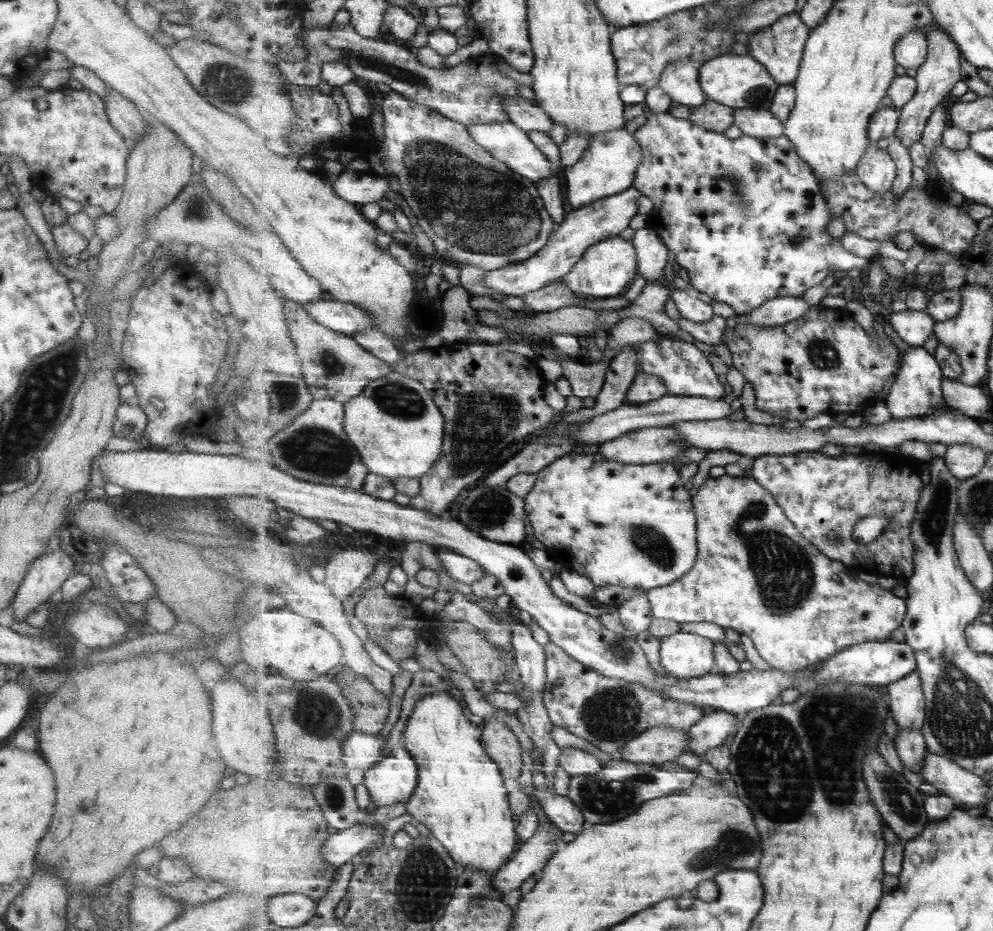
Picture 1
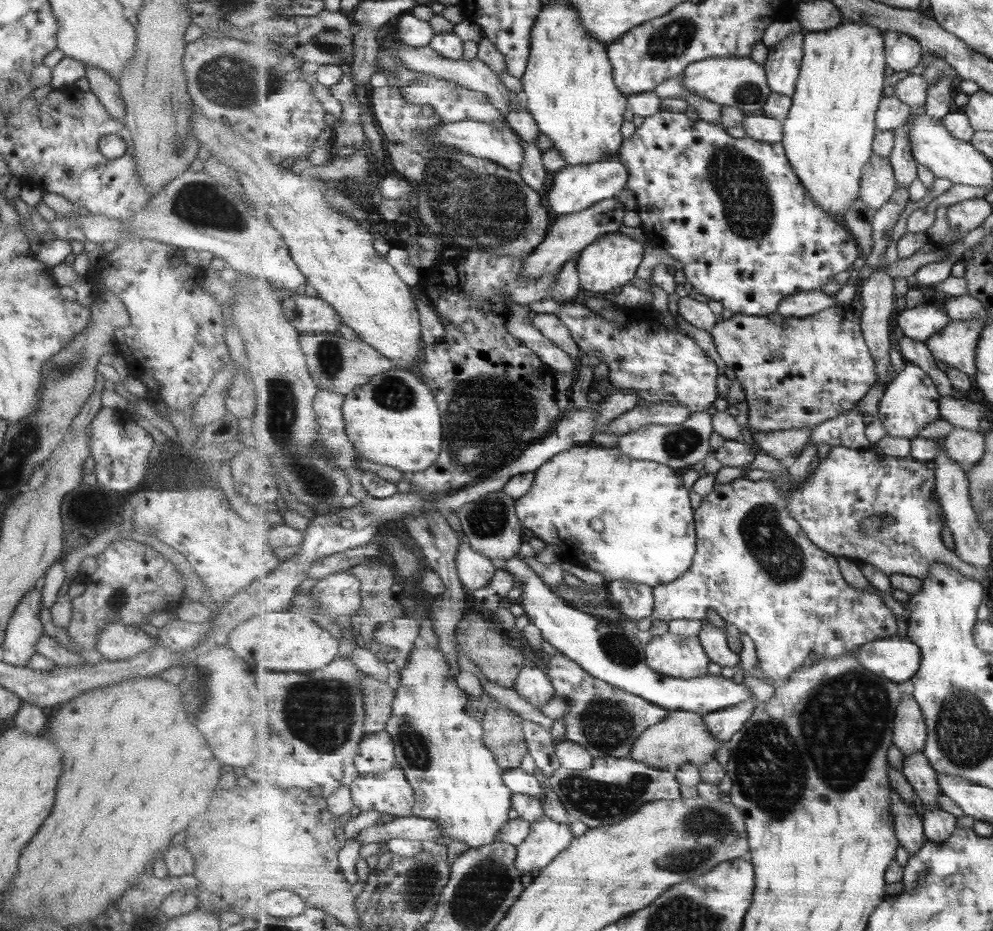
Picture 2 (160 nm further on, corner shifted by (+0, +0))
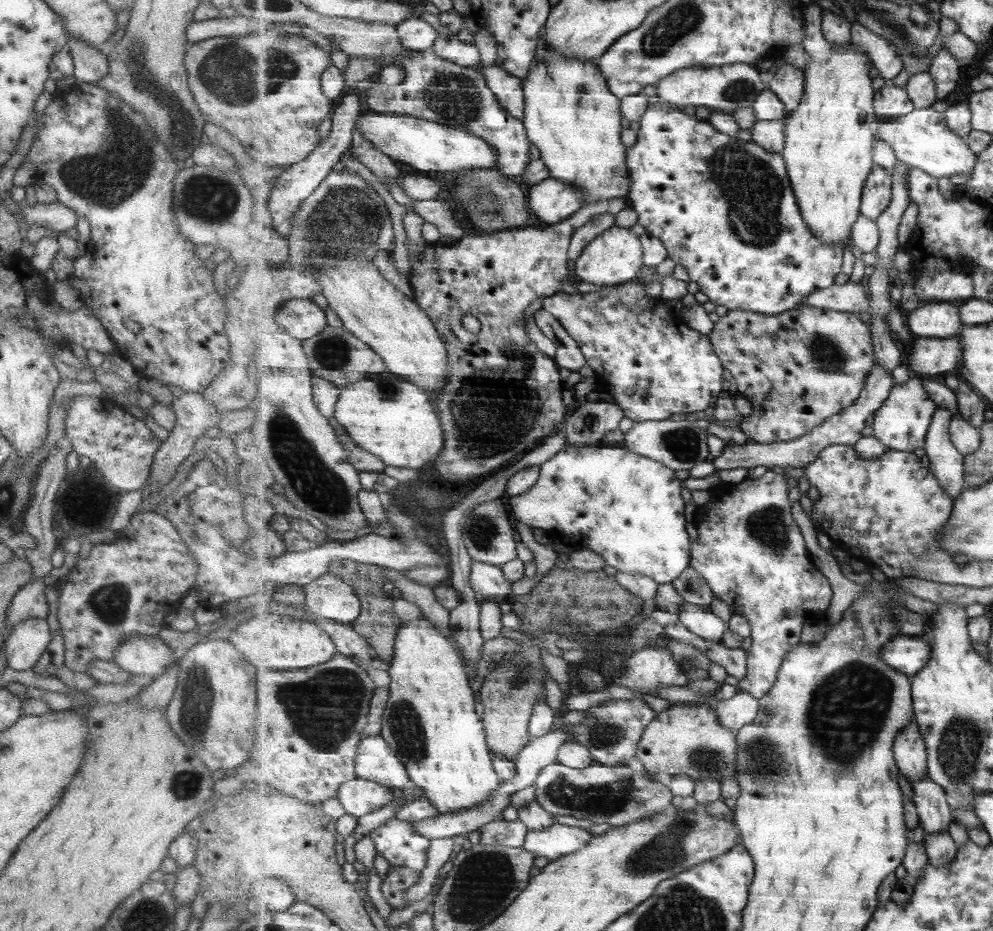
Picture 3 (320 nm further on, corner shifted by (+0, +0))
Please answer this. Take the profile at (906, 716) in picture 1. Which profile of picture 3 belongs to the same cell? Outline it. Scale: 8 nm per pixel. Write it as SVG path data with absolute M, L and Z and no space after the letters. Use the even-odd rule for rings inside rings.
M915 720L898 734L894 751L900 772L912 785L928 776L928 747Z

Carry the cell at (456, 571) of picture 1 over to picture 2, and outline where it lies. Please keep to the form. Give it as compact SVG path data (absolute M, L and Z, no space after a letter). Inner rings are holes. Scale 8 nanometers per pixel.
M468 541L461 543L457 568L460 580L469 594L489 586L499 569L496 562L475 552Z

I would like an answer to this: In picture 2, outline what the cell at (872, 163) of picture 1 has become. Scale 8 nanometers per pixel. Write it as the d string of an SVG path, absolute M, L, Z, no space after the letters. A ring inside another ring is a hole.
M874 154L865 167L860 196L874 214L881 210L896 193L897 177L890 158Z

